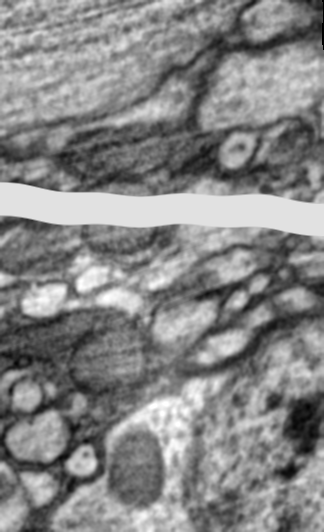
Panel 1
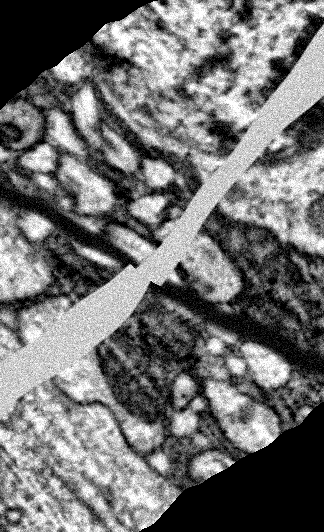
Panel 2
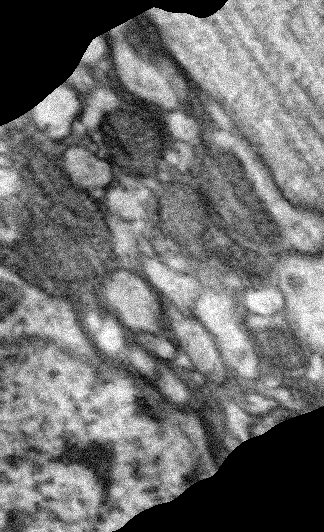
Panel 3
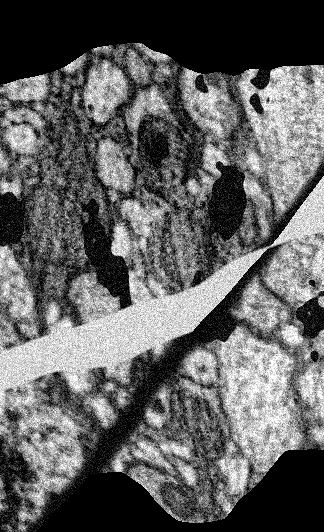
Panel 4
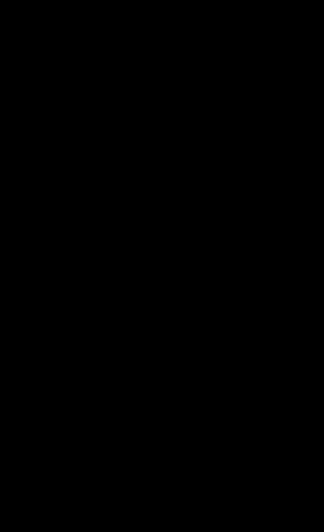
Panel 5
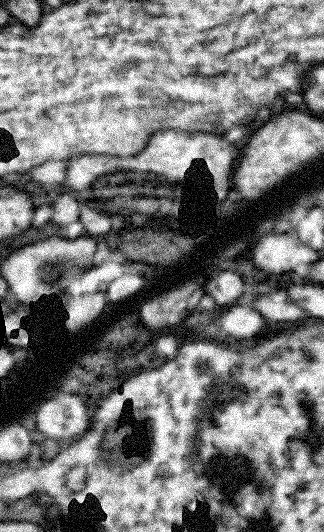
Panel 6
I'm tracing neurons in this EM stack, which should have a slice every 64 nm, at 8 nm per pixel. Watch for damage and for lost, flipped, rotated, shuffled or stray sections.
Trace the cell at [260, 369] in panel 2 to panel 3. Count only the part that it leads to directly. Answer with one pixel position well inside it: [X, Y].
[86, 173]

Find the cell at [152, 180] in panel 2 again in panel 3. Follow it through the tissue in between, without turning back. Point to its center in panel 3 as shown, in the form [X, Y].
[110, 338]

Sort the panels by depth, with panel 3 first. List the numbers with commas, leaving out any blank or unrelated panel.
3, 4, 1, 6, 2

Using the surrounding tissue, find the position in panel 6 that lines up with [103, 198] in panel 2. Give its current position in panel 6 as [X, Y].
[258, 262]

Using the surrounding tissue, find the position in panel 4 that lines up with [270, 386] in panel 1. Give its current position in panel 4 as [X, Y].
[31, 418]

